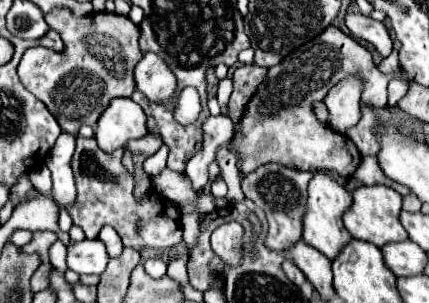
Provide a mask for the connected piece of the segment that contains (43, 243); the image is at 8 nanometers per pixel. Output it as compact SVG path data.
M49 232L49 234L33 234L31 242L25 244L21 250L25 250L25 252L39 252L41 260L43 260L45 264L49 264L49 246L51 246L55 240L57 240L57 236L55 236L53 232Z

